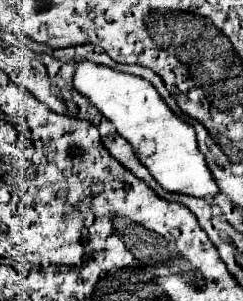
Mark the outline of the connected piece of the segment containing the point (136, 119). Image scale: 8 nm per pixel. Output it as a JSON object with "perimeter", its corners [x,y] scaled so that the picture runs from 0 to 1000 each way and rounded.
{"perimeter":[[[354,196],[313,203],[305,216],[305,296],[337,309],[477,422],[477,435],[551,488],[576,542],[609,555],[626,588],[683,635],[840,661],[897,641],[897,615],[831,508],[815,502],[798,422],[708,375],[617,269]]]}

